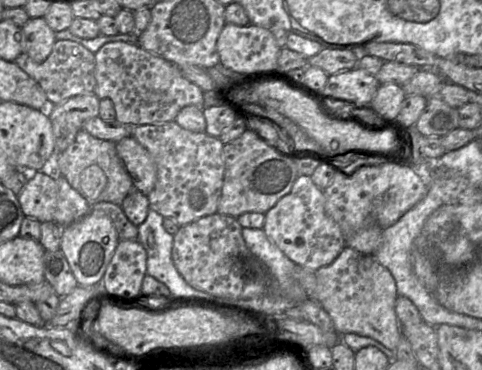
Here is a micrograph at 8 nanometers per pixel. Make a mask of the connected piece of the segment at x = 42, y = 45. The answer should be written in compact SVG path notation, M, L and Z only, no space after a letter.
M44 17L29 18L29 20L21 27L21 50L26 53L33 61L37 63L44 62L52 51L56 42L55 31L47 24Z

